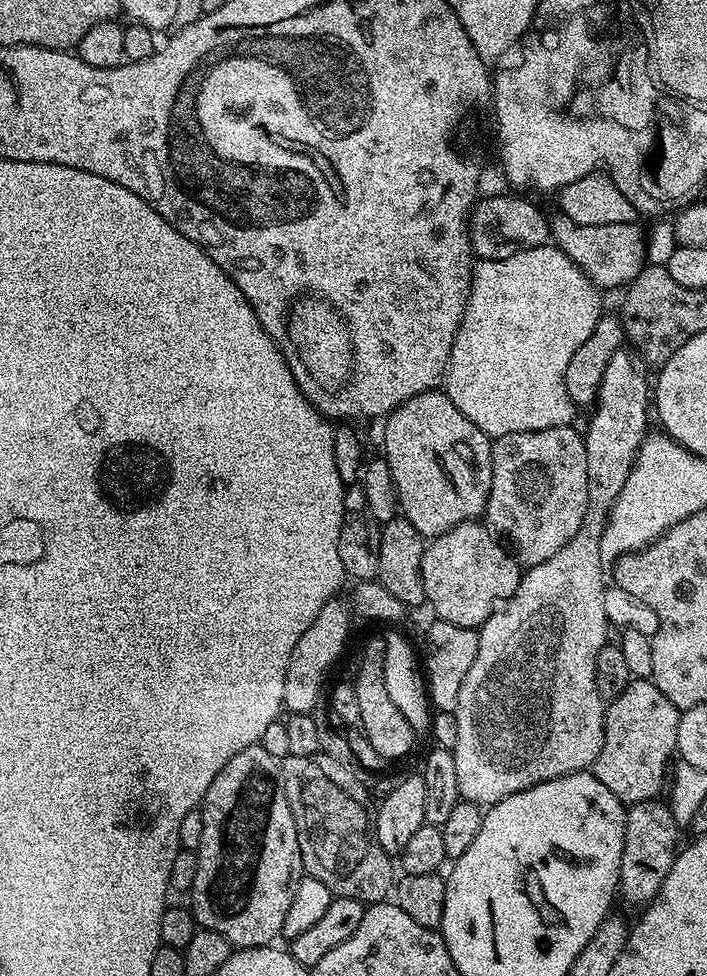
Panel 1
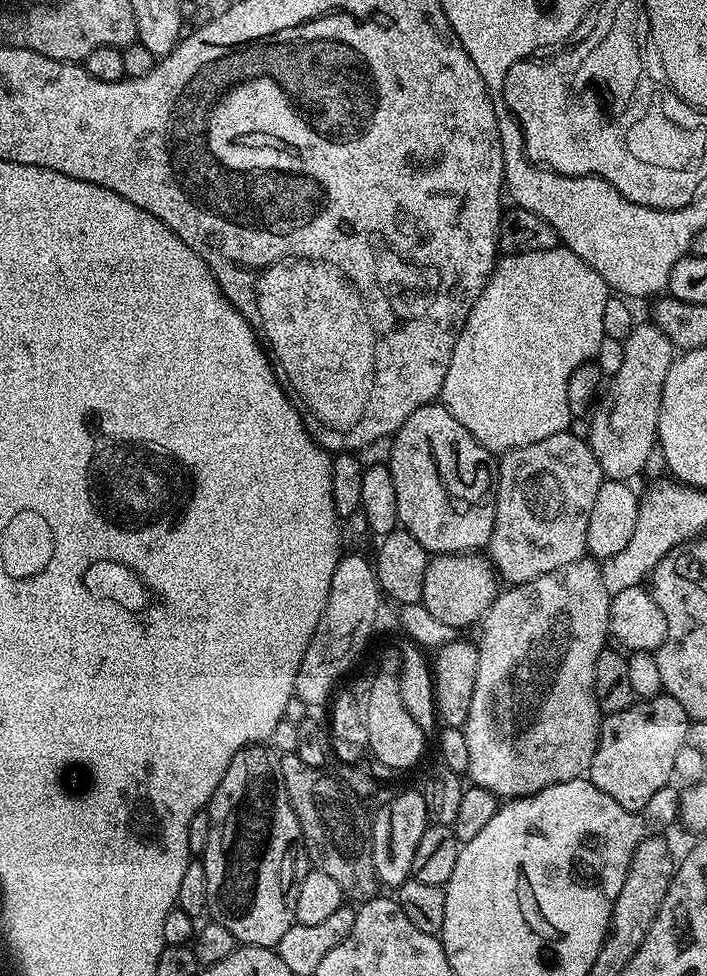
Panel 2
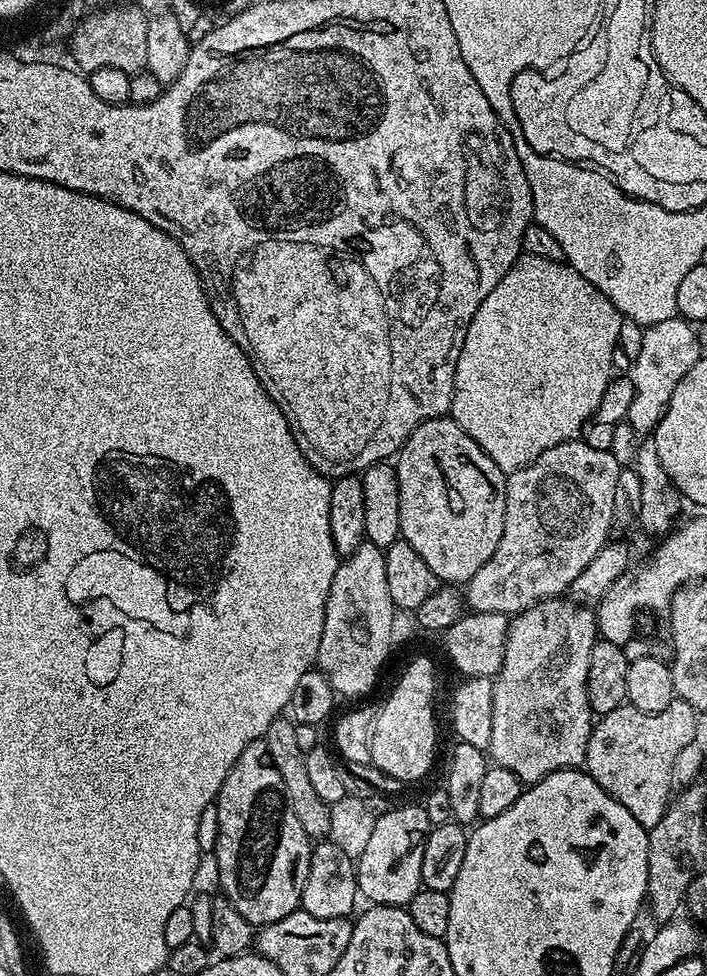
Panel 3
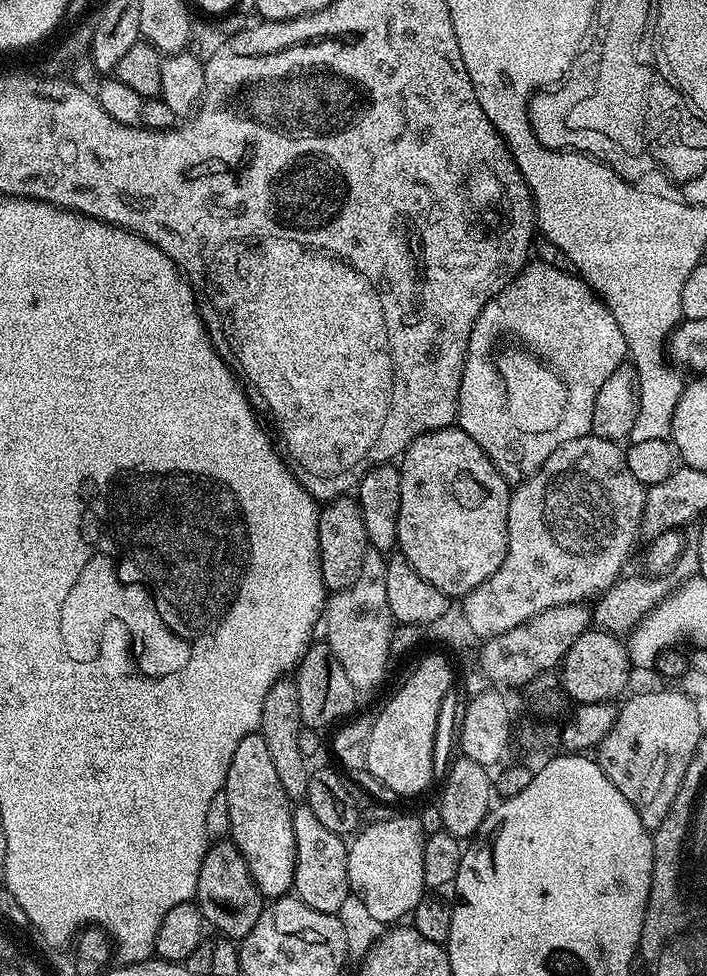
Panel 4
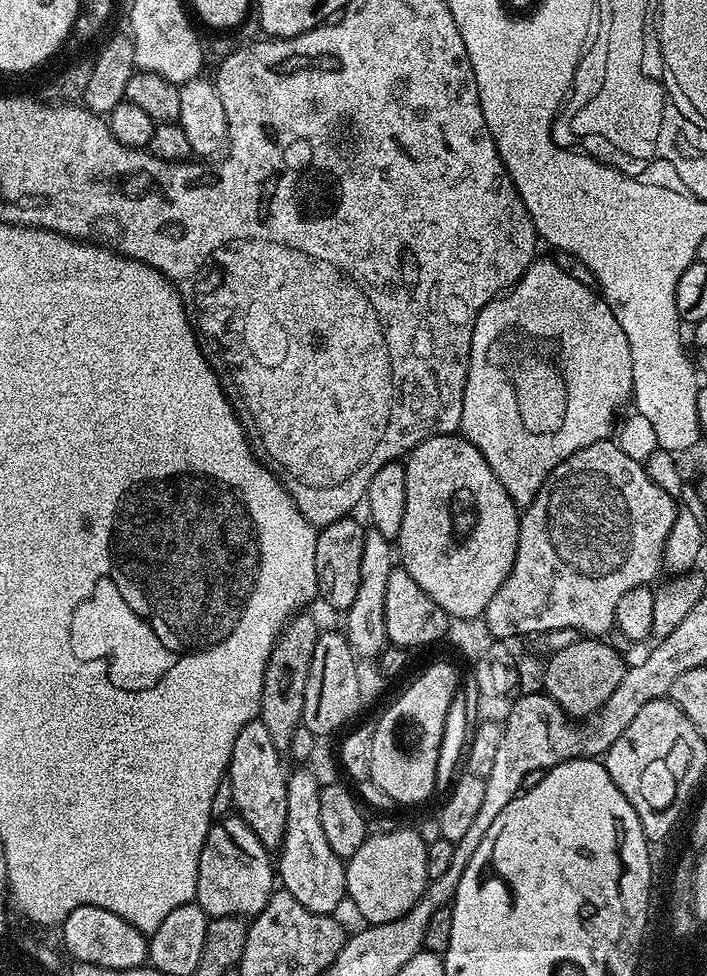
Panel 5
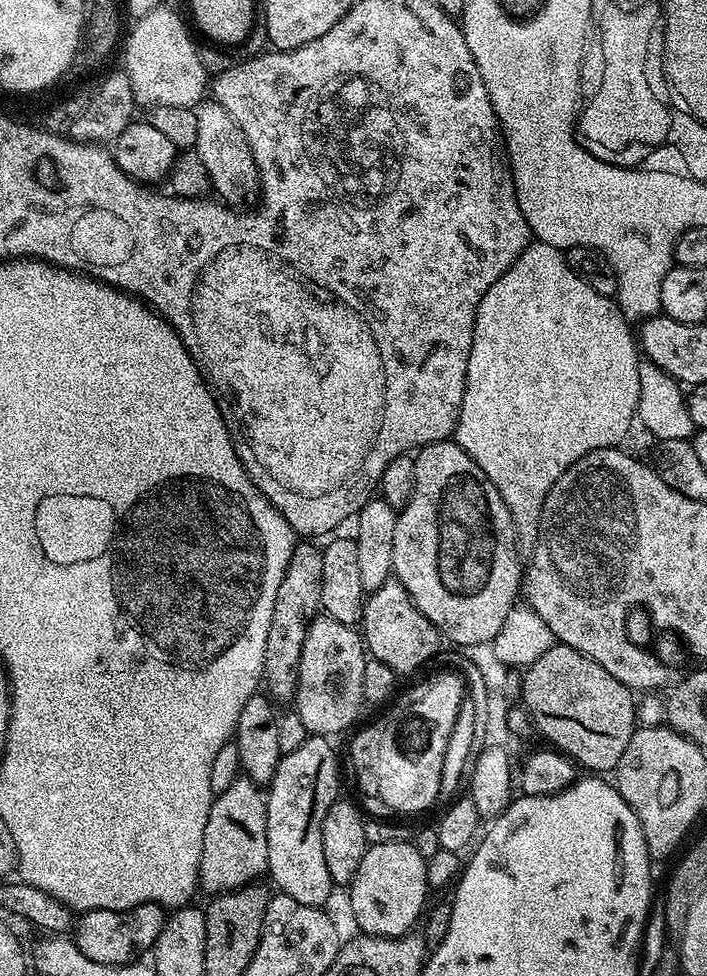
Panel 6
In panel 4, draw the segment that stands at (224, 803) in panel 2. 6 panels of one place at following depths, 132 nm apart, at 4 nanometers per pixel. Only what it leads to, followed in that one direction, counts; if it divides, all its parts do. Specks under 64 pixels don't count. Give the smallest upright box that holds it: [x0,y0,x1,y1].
[222,731,296,898]

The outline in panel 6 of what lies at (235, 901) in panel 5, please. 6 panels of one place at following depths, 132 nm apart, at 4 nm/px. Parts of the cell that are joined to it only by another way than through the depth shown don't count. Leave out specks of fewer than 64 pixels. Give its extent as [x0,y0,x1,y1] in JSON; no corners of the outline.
[199,776,268,894]

